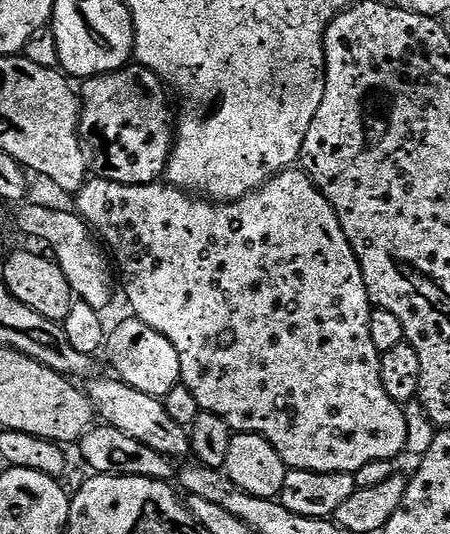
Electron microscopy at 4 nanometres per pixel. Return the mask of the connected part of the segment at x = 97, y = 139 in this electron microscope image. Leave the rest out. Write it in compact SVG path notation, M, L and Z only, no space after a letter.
M128 65L122 71L113 71L109 75L95 75L82 87L79 138L89 156L90 170L100 179L126 187L156 182L166 172L167 158L171 155L177 130L172 104L171 107L167 104L169 91L163 80L148 67Z

